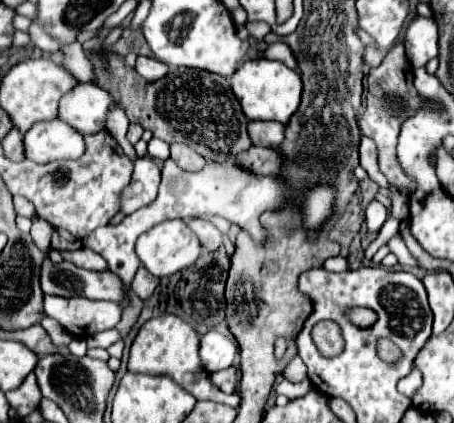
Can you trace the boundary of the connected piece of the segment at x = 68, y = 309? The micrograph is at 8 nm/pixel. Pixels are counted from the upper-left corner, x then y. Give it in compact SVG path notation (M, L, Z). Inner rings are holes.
M44 296L44 312L58 320L76 338L88 338L96 332L114 328L120 322L122 306L112 302L94 302L82 296Z

